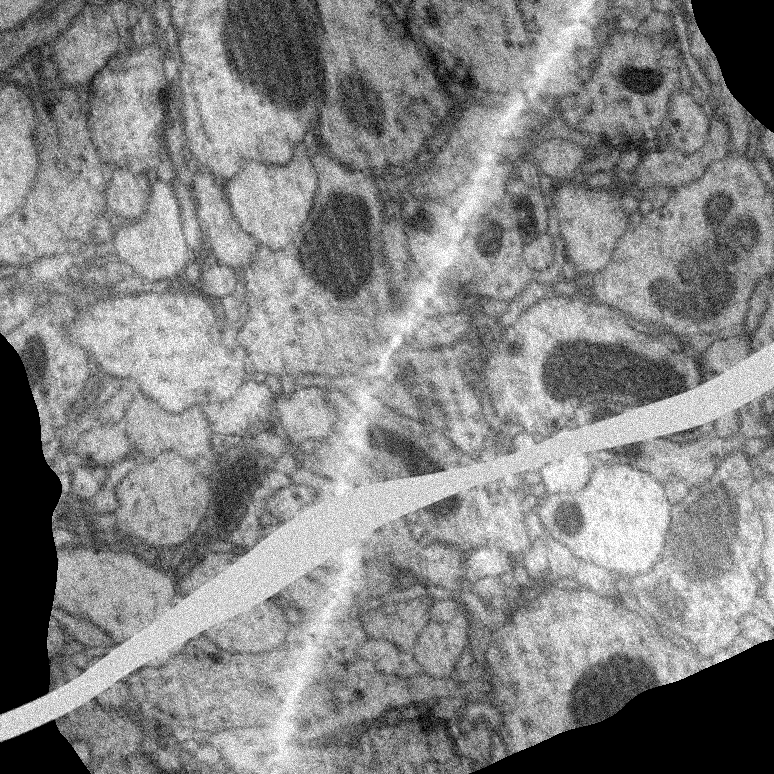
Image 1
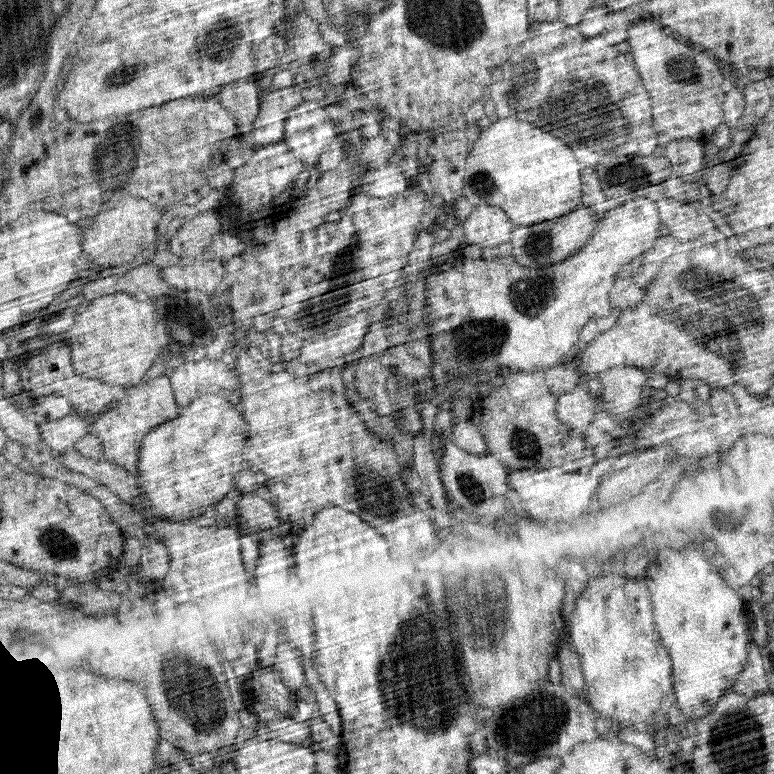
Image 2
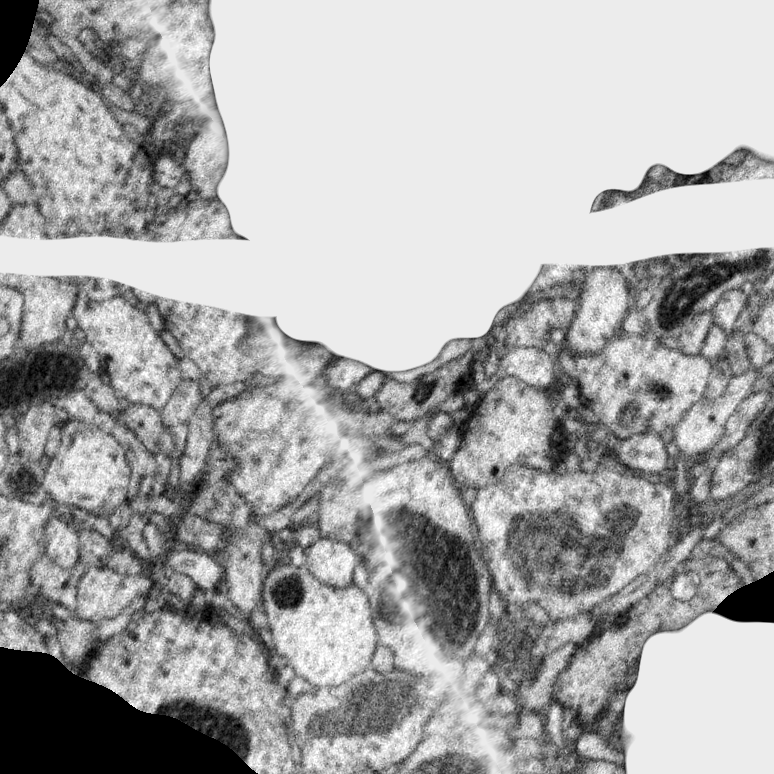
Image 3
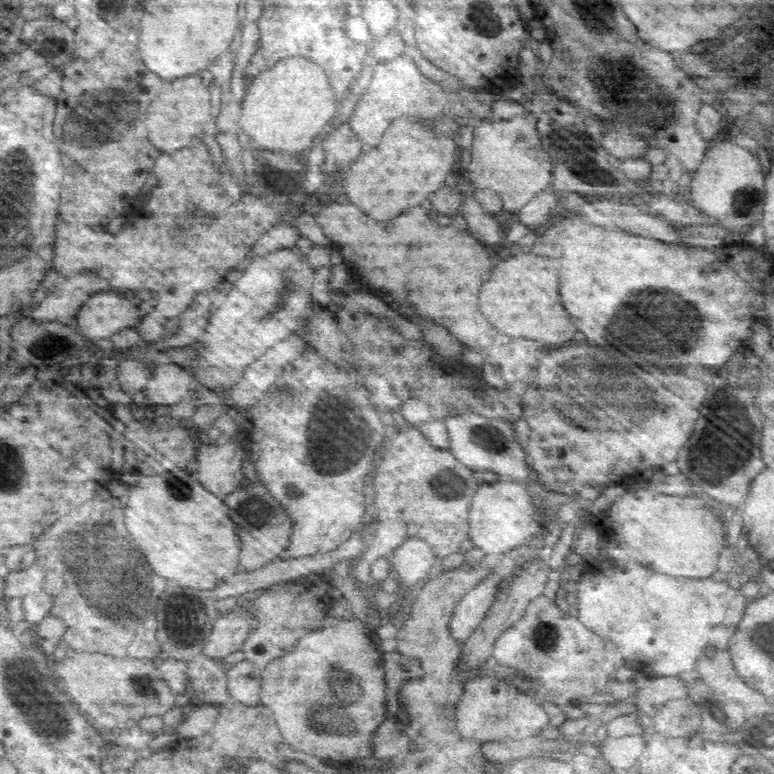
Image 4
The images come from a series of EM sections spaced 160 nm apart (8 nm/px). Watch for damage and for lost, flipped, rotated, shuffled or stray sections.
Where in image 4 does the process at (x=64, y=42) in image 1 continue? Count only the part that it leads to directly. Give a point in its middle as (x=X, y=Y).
(x=728, y=186)

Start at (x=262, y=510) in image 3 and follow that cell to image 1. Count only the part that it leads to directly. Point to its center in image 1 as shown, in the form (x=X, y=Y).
(x=443, y=396)

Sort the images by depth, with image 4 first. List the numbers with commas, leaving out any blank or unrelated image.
4, 2, 1, 3

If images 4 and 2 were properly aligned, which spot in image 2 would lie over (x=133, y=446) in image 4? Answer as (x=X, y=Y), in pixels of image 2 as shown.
(x=443, y=148)

